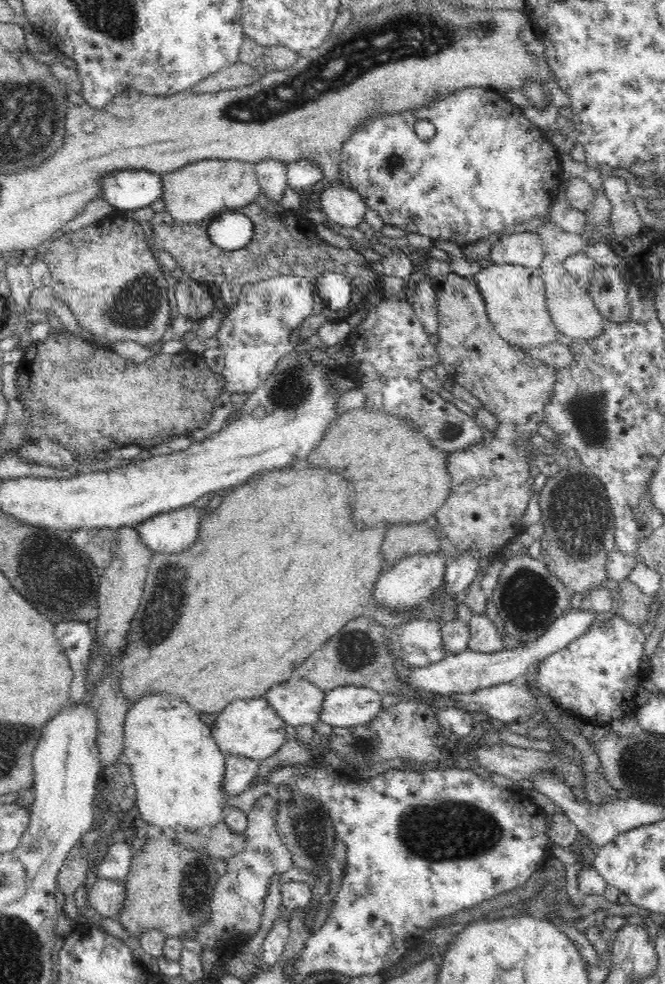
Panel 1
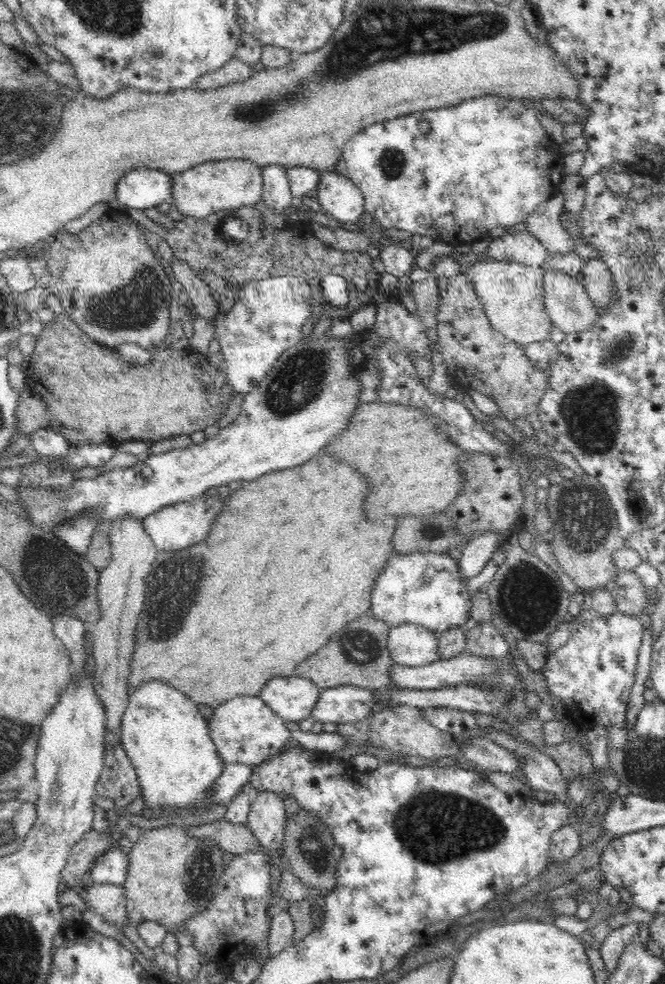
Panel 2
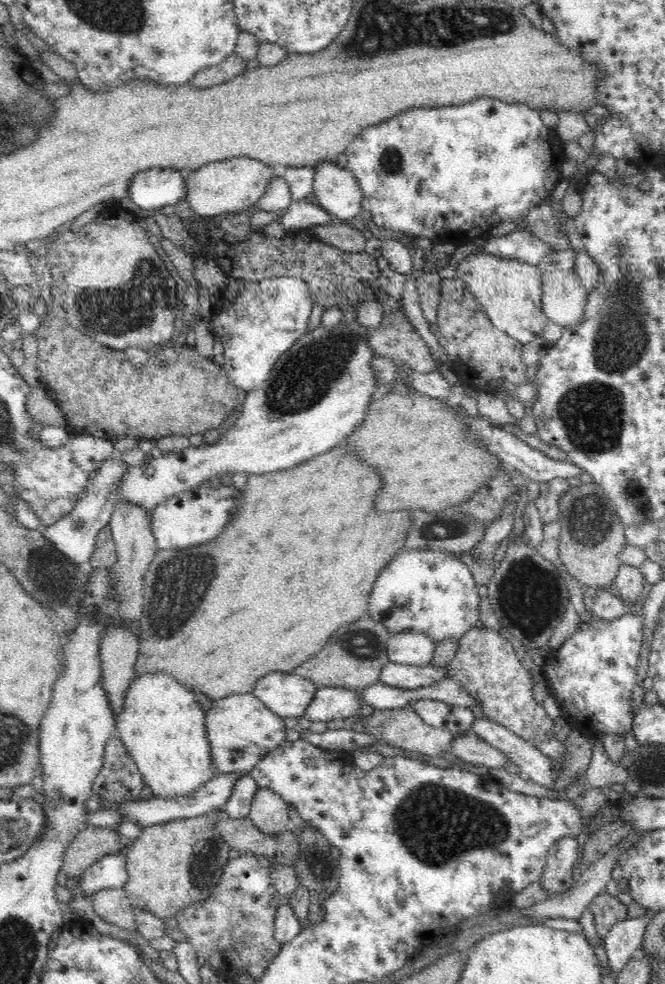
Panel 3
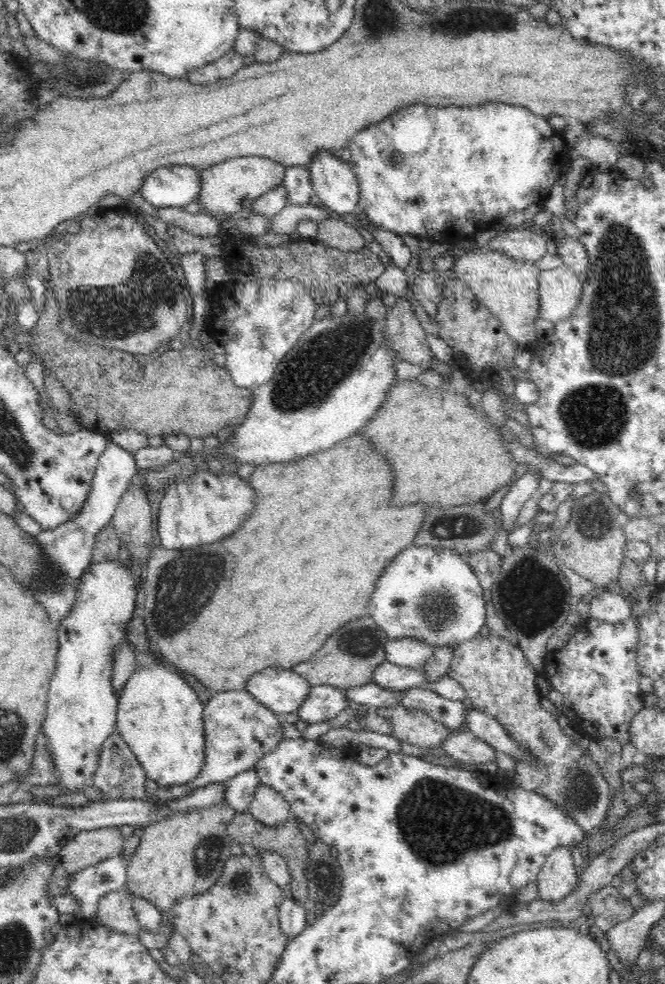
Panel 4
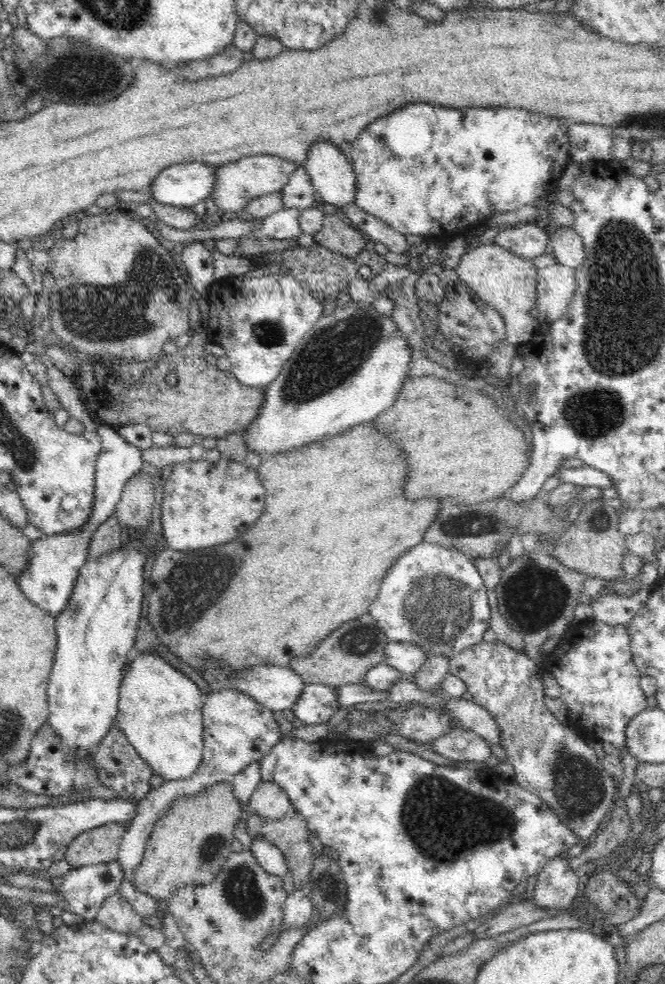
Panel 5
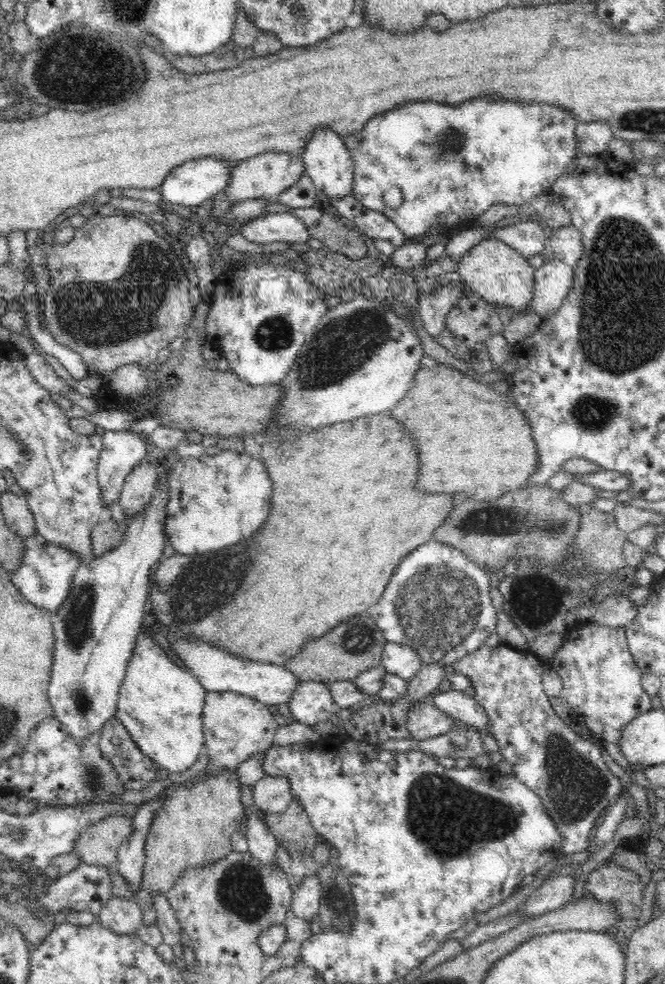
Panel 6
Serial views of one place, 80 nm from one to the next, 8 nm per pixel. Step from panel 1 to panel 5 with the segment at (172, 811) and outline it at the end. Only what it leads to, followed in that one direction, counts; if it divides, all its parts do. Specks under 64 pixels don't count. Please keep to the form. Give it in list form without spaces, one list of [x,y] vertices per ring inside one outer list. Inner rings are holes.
[[[156,652],[134,653],[130,659],[130,669],[121,682],[115,722],[135,751],[149,764],[153,774],[162,776],[165,781],[184,780],[198,770],[203,760],[204,699],[205,695],[190,678],[167,664]]]

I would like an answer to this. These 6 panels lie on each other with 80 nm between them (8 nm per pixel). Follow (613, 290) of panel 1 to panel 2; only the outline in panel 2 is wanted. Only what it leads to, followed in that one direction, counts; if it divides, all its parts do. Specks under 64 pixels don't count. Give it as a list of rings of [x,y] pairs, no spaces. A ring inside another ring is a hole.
[[[601,259],[587,260],[587,264],[582,268],[582,282],[598,308],[608,308],[612,304],[612,275],[608,265]]]

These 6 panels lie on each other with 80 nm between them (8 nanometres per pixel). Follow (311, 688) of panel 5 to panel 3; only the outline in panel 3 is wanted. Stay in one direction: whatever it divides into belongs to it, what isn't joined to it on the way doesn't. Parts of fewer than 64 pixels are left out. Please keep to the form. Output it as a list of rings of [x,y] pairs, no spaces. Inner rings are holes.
[[[332,685],[322,686],[317,688],[304,717],[313,723],[327,723],[338,718],[346,720],[352,718],[362,704],[360,691]]]

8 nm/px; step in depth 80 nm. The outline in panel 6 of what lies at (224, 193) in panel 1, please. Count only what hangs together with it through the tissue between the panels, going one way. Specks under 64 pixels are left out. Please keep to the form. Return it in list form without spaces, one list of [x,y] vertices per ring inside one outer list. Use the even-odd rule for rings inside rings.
[[[266,152],[252,158],[232,162],[230,182],[224,190],[232,205],[253,198],[270,197],[276,199],[298,182],[305,173],[305,164],[298,156],[288,155],[282,152]]]

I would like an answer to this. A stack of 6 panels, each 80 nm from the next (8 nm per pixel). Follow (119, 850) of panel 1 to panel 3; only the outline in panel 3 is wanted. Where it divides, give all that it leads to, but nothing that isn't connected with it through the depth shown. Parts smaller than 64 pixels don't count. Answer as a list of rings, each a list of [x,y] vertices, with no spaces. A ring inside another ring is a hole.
[[[108,853],[98,859],[79,878],[78,885],[87,899],[94,892],[124,887],[128,880],[127,859],[120,853]]]

